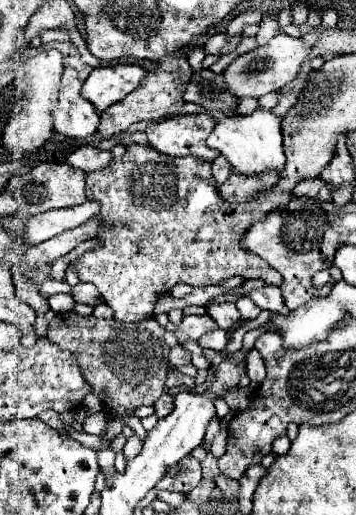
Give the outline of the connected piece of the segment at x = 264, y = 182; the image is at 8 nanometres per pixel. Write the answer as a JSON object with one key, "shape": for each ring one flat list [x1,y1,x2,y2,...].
{"shape":[[233,173,223,185,221,185,221,195,227,201,247,201,253,199,255,195,259,195,261,191,267,191,271,187,275,187,275,183,279,181,277,173,259,173,255,177,243,177,239,173]]}

